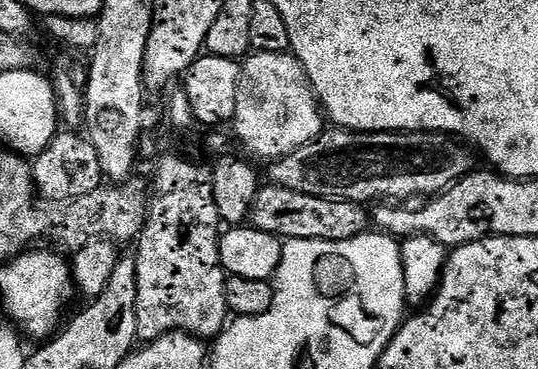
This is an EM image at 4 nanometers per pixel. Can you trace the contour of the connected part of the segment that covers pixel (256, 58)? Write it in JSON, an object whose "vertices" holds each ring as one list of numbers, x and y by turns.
{"vertices":[[255,52,242,63,242,68,241,80,237,88,237,106,233,127,235,126,236,136,243,141,244,148,248,150,246,151,248,155,256,154,259,158,267,158,266,160,284,158,305,148,305,144,317,140,325,133,325,125,323,126,325,115,315,96,311,81,307,79,305,68,296,60,294,54]]}

